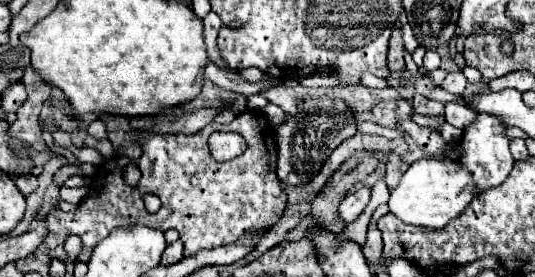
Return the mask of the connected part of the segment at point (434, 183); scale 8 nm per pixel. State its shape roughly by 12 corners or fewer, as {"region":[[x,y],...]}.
{"region":[[422,158],[390,192],[406,224],[444,228],[476,184],[460,162]]}

